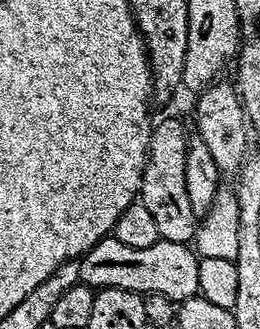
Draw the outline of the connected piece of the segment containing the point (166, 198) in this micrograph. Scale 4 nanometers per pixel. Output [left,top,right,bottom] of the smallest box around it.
[141,120,197,245]

